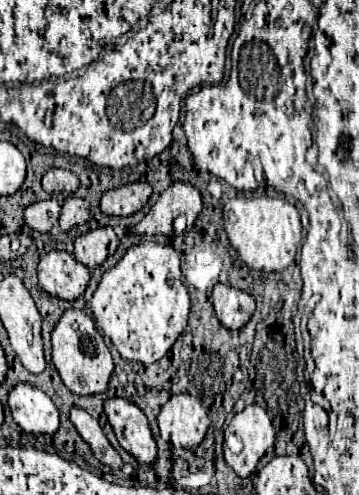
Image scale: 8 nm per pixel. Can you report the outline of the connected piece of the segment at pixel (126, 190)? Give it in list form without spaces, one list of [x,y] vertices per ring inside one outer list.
[[[129,183],[119,189],[111,189],[101,199],[101,211],[105,215],[117,215],[117,217],[129,217],[143,209],[143,205],[151,197],[151,185],[149,183]]]

